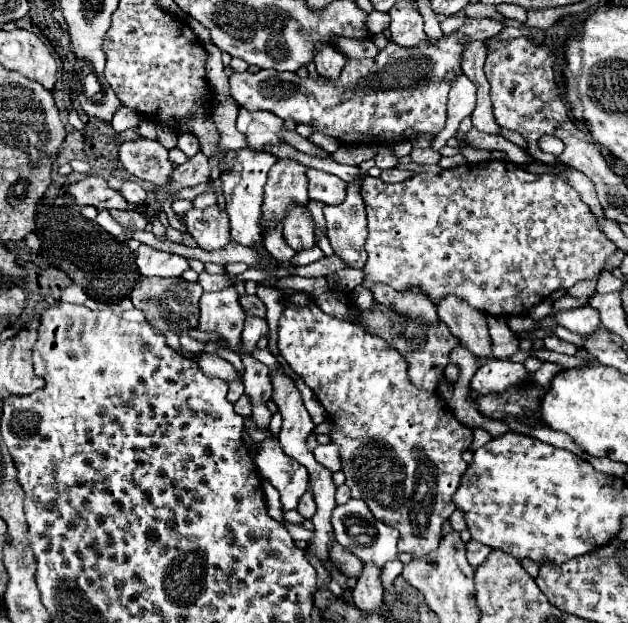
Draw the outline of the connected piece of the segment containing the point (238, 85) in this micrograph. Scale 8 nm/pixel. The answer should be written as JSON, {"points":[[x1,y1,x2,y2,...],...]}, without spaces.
{"points":[[466,19,462,27,452,35,442,35,438,45,416,45,414,49,404,49,388,41,388,45,372,59,348,59,338,81,326,81,326,77,306,77,300,79,296,73,280,73,274,69,262,69,258,73,232,73,228,77,230,95,238,105,246,109,266,109,282,119,292,119,296,125,310,125,314,133,324,133,338,139,342,145,386,145,410,141,416,135,438,135,446,125,446,103,452,81,462,75,462,53,468,43,484,41,502,31,502,23,484,19]]}

